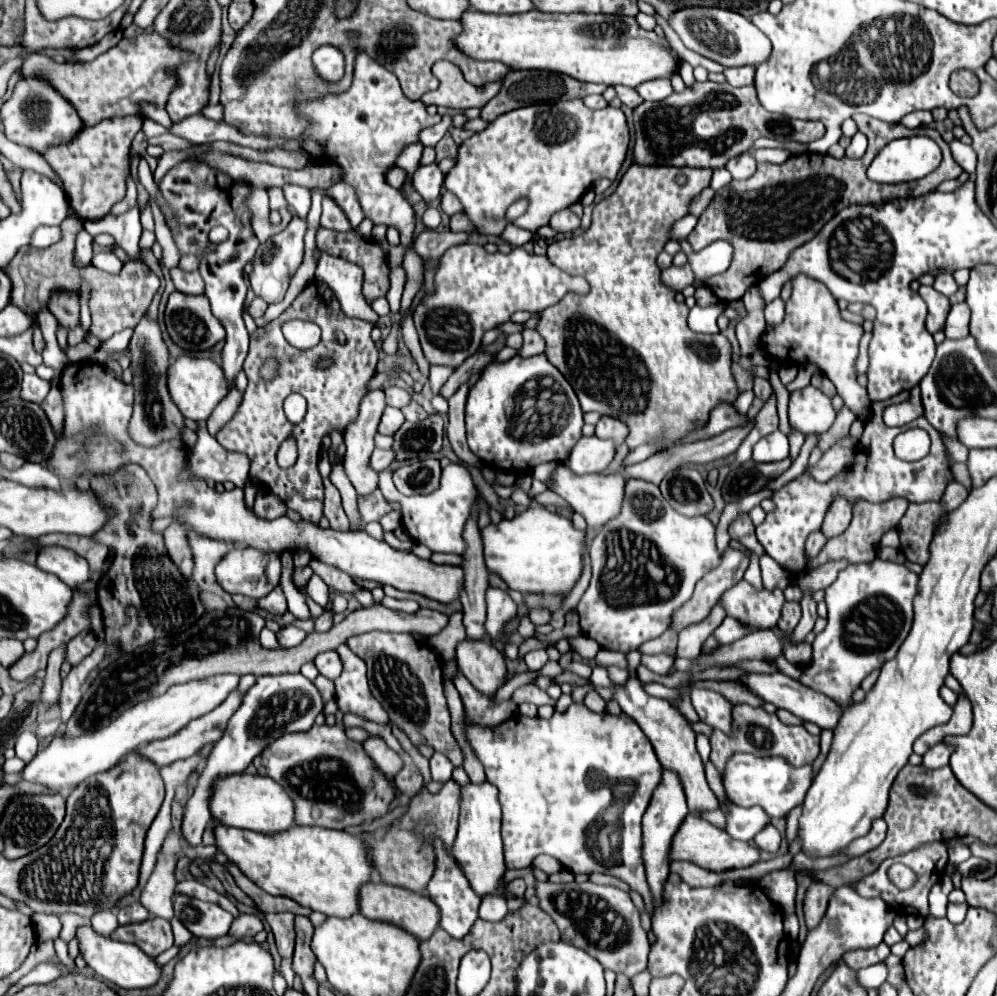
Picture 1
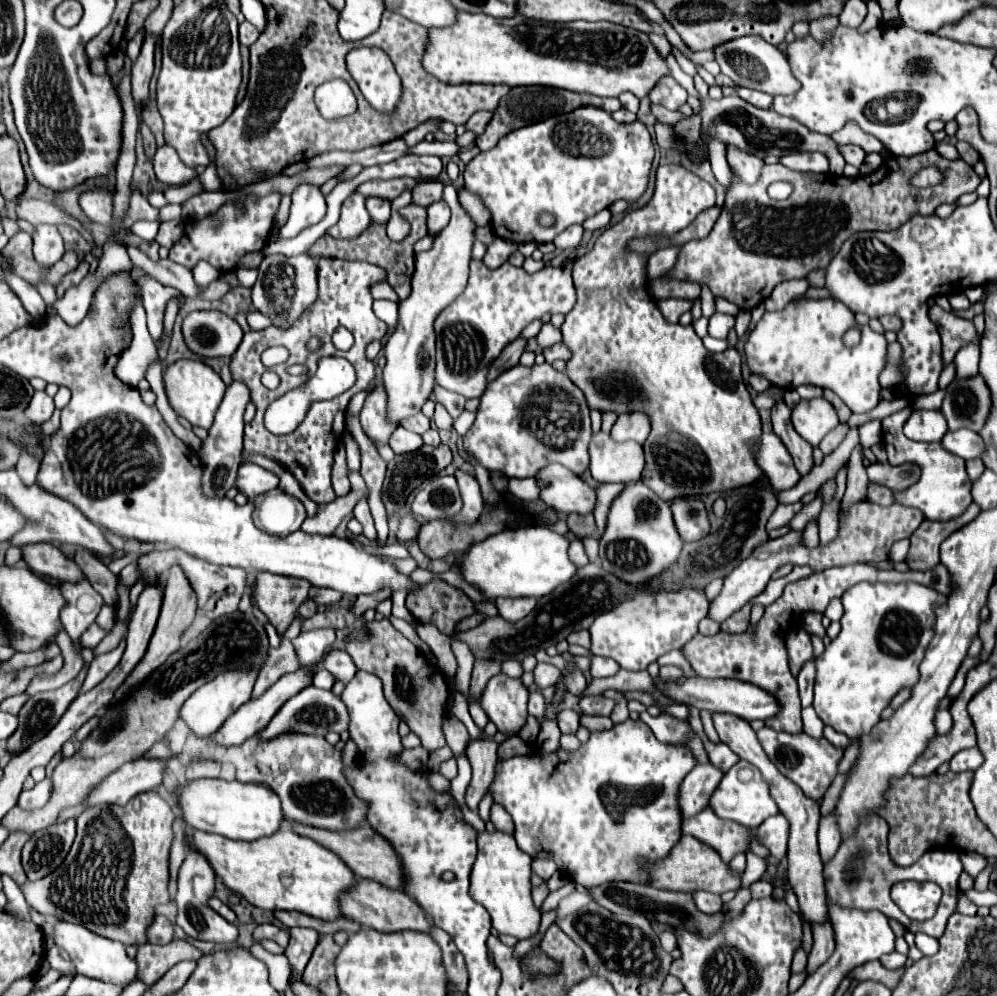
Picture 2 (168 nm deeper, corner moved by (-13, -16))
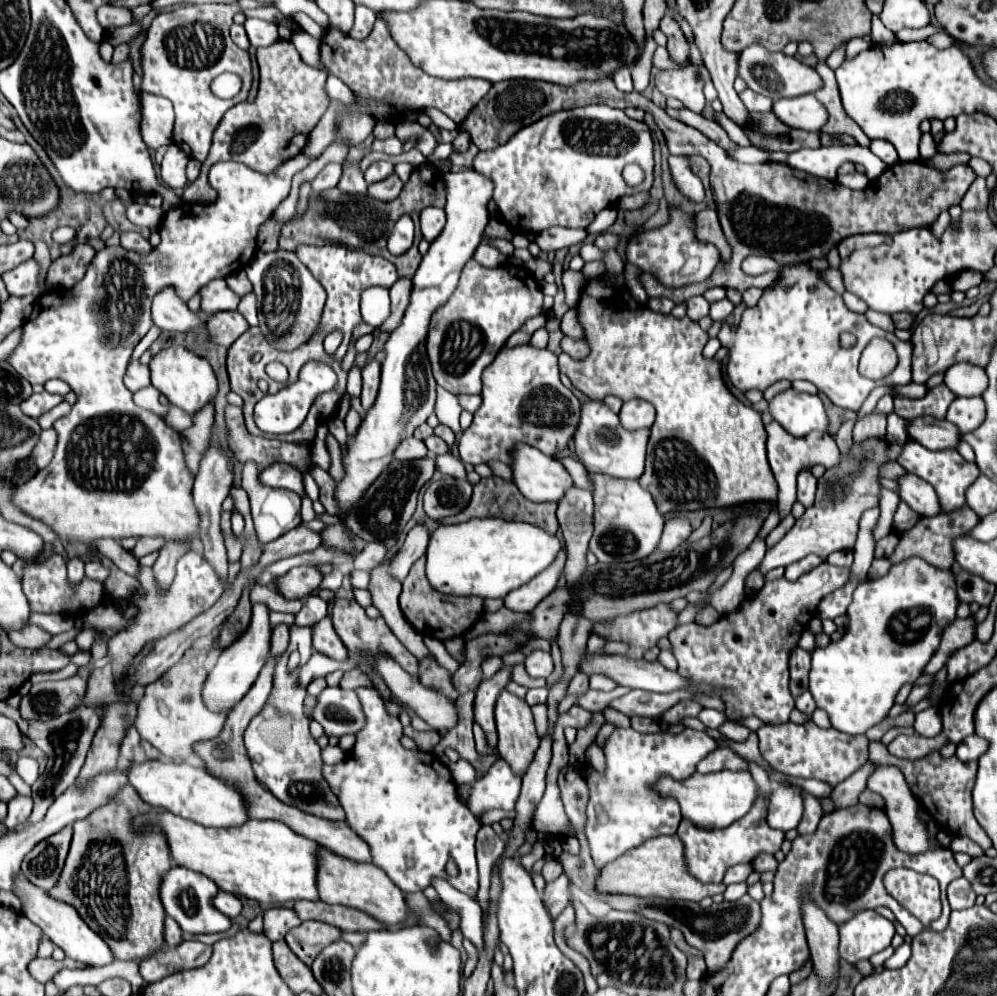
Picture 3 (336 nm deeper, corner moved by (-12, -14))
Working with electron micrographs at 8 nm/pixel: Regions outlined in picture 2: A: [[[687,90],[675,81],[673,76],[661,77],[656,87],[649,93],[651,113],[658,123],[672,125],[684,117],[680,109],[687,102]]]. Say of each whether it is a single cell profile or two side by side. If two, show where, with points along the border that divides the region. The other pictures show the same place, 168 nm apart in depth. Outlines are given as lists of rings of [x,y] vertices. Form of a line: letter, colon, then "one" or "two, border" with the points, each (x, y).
A: two, border (651, 104), (655, 103), (679, 111)

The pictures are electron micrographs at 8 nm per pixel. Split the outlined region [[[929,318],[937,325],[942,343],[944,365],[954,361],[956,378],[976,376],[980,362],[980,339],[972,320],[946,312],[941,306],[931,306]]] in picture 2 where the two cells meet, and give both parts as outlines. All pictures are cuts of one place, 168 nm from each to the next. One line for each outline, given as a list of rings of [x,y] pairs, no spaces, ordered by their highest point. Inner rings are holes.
[[[937,304],[931,306],[929,318],[939,329],[944,365],[954,361],[961,347],[979,338],[972,320],[961,318],[954,311],[946,312]]]
[[[980,339],[969,342],[961,347],[954,358],[956,366],[956,378],[976,376],[980,362]]]

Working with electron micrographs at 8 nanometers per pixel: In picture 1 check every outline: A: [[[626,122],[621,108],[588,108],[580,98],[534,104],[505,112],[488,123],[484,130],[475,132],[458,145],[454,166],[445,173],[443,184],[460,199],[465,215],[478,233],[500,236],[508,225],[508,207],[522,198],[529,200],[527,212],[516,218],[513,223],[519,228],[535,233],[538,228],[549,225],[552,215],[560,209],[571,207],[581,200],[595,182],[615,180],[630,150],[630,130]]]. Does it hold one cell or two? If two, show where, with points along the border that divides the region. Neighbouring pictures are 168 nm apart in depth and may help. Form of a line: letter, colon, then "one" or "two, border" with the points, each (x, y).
A: one

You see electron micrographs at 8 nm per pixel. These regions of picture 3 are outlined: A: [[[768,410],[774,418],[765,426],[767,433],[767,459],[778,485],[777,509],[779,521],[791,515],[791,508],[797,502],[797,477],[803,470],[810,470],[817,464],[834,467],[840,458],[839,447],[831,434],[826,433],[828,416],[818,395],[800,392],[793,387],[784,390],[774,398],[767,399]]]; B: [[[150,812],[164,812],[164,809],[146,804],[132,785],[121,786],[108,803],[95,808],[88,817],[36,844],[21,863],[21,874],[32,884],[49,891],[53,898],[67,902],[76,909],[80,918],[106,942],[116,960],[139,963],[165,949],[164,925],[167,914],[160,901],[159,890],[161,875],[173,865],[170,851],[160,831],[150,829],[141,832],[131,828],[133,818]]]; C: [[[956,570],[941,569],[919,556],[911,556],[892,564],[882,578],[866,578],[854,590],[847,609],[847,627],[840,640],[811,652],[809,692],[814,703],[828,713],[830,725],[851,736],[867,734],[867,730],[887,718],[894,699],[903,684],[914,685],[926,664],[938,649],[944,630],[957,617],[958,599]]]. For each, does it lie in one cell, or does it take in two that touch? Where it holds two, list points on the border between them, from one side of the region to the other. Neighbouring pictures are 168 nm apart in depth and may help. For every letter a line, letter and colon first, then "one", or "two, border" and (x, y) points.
A: two, border (774, 421), (777, 421), (788, 432), (796, 436), (804, 435), (813, 430), (825, 433)
B: two, border (73, 825), (70, 845), (58, 881), (49, 891)
C: one

